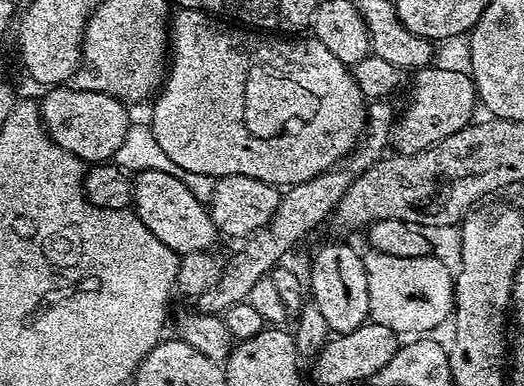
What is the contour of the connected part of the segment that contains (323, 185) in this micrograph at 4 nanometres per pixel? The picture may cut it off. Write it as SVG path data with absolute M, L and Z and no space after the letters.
M374 100L369 103L365 131L358 145L347 153L337 168L326 170L312 180L289 187L279 197L276 212L270 217L268 224L255 234L249 235L239 245L243 246L231 256L230 267L228 265L225 267L222 277L215 286L196 295L197 313L221 316L228 308L232 308L232 304L247 301L252 284L267 277L270 271L285 259L282 257L285 256L286 249L293 242L300 241L309 230L314 229L329 213L331 215L337 209L338 201L344 196L344 192L348 192L355 178L368 168L372 168L372 164L379 162L387 153L391 145L390 131L393 130L396 121L396 113L394 114L390 104L386 100Z

